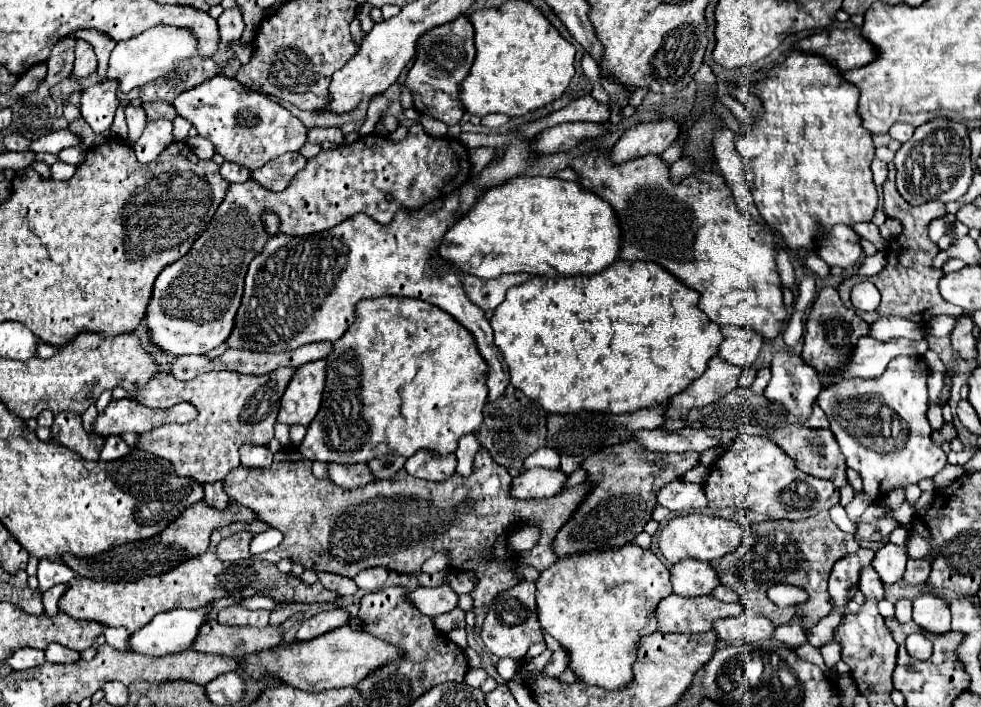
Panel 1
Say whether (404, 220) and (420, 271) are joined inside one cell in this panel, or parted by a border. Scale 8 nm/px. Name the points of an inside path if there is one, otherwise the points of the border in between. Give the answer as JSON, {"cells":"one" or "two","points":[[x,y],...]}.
{"cells":"one","points":[[401,240],[412,257],[412,270]]}

